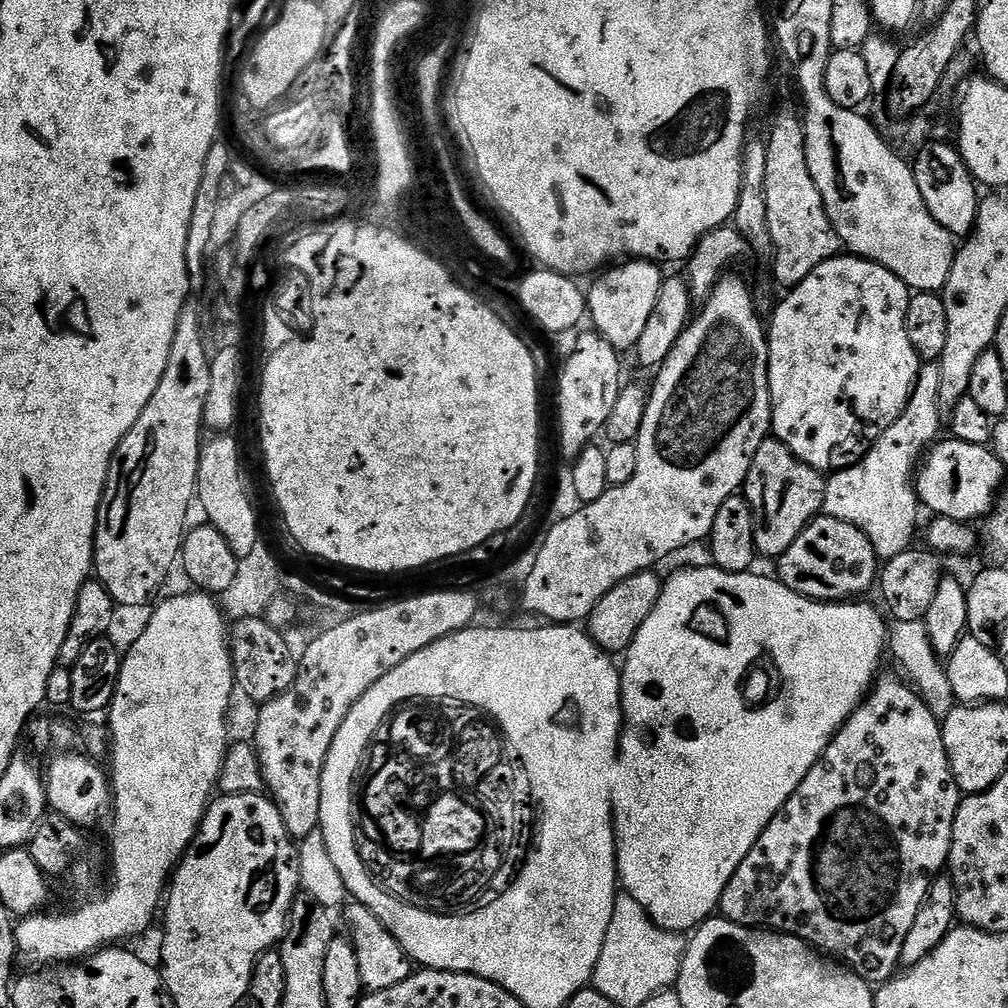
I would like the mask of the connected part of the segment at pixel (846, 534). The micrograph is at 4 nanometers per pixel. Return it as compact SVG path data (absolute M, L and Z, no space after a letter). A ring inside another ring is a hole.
M823 514L794 538L794 546L778 557L778 564L778 579L811 600L852 602L863 597L863 592L873 591L878 580L878 557L870 538L858 526Z

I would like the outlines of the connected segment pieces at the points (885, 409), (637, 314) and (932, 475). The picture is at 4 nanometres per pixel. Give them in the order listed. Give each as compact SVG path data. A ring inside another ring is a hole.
M837 254L832 259L822 262L810 274L810 278L791 289L788 296L772 312L772 325L766 328L768 342L768 389L772 399L772 431L775 439L782 441L793 456L802 462L806 462L814 470L831 474L839 469L848 467L853 459L848 447L851 444L864 444L877 440L882 433L893 424L902 414L902 410L908 404L912 396L912 390L916 386L916 380L920 377L922 361L910 346L910 338L906 334L906 310L910 299L910 290L890 270L886 270L881 264L875 264L873 260L864 260L860 256L851 254Z
M629 259L609 267L599 277L601 280L587 289L586 312L590 320L592 316L591 327L618 350L635 349L638 338L642 338L642 330L646 330L646 322L650 322L650 314L654 314L654 302L658 302L662 283L662 275L656 268L659 267L655 263Z
M951 438L944 439L932 445L922 467L917 471L914 477L916 495L921 505L927 511L929 508L932 511L930 513L935 514L937 517L945 516L948 519L965 522L975 522L976 519L976 521L979 521L987 516L997 503L998 493L1001 491L1001 489L999 490L1000 483L1003 482L1004 476L1006 476L1006 470L1002 466L1002 462L998 462L998 458L992 453L991 447Z

